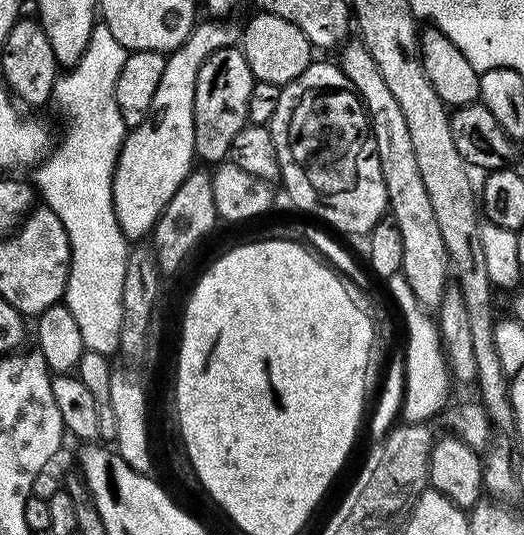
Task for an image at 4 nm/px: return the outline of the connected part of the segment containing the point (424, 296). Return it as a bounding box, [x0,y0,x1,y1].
[341,41,449,307]

